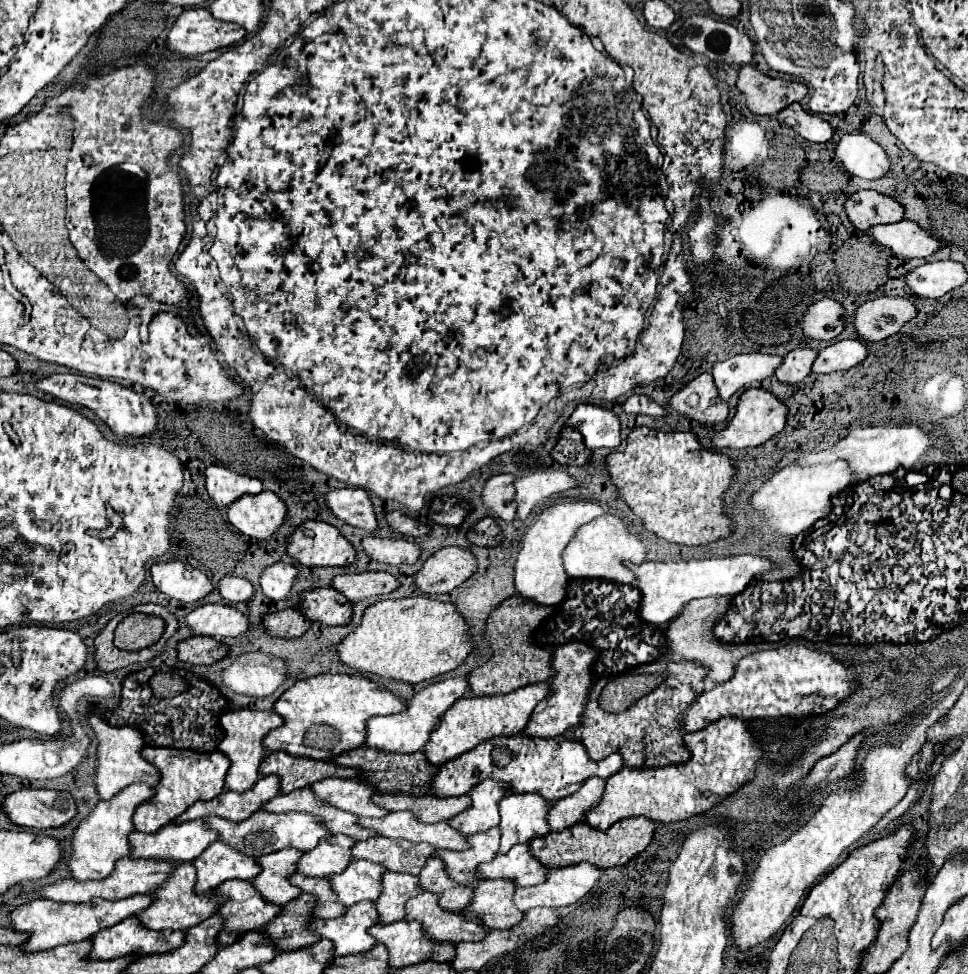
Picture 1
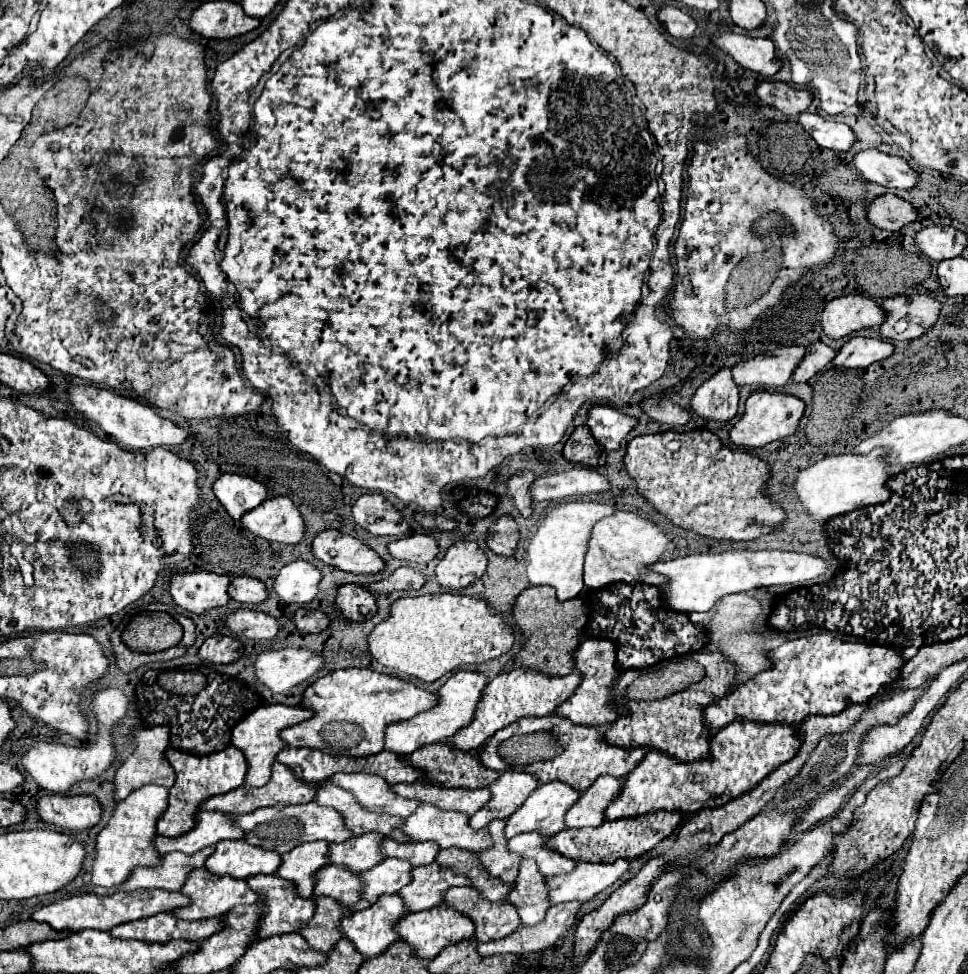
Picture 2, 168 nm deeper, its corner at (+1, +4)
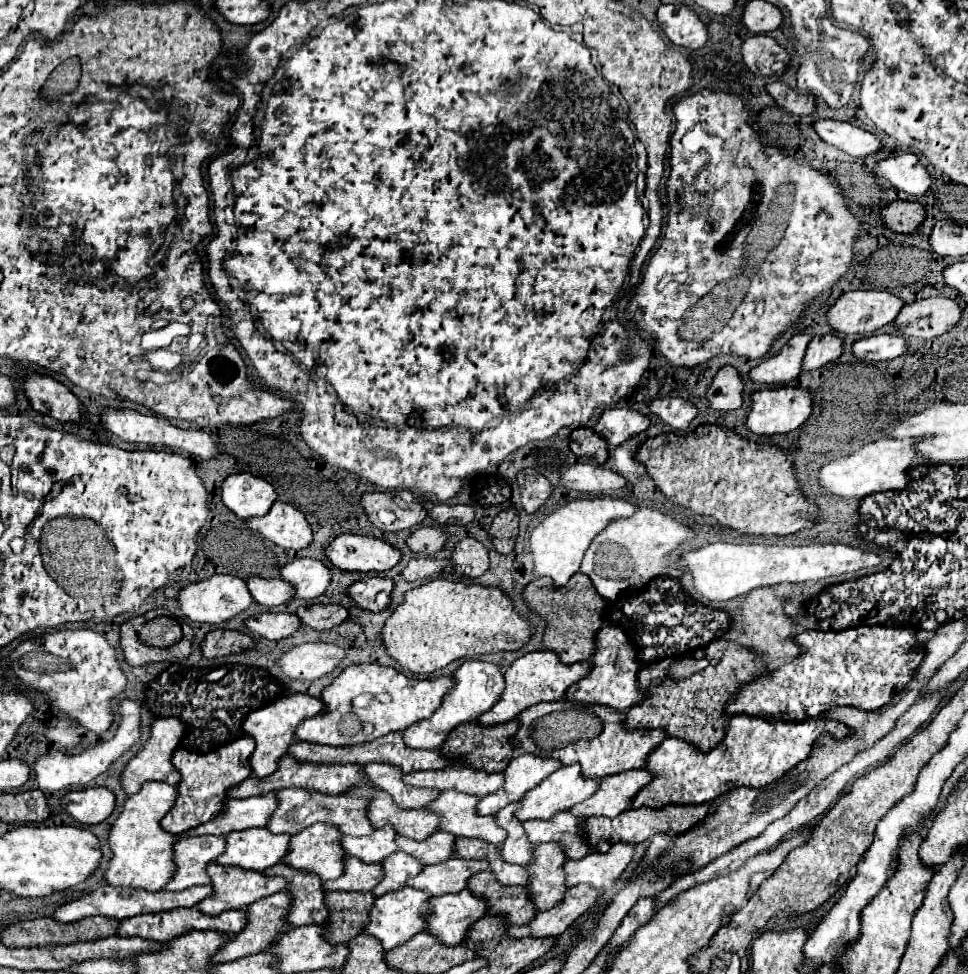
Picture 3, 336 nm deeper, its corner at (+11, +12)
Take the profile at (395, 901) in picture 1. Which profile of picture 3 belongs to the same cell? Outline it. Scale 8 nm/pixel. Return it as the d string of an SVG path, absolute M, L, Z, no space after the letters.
M450 858L440 864L424 866L424 870L410 878L406 884L412 888L426 890L430 896L444 896L450 892L460 892L466 888L468 880L482 870L488 870L488 860L462 860Z

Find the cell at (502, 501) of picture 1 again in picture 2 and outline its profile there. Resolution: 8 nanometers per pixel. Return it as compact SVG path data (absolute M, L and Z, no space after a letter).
M518 472L518 474L510 476L506 482L506 490L514 500L514 506L520 510L520 514L524 518L528 518L532 514L532 502L530 502L528 486L534 478L536 478L534 472Z

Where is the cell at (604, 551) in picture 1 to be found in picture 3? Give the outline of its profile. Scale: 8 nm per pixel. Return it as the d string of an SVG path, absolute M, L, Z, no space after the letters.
M638 508L632 518L608 524L608 528L592 540L590 548L584 554L580 572L590 576L600 596L604 596L610 602L616 602L620 594L638 592L658 576L682 578L684 570L670 560L670 554L684 542L690 542L692 538L694 532L678 520L652 508Z

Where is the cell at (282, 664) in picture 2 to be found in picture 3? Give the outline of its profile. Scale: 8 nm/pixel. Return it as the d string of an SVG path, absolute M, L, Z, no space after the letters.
M300 644L282 656L278 660L278 666L290 678L316 680L332 674L344 660L344 656L346 652L336 644Z

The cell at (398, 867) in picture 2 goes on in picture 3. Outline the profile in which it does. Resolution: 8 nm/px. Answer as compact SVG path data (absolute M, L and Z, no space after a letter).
M406 852L392 854L388 860L382 862L382 866L384 866L384 878L372 890L372 892L376 892L374 896L384 896L388 892L396 892L396 890L404 888L406 880L416 876L424 868L424 864L420 860L416 860L414 856L410 856Z

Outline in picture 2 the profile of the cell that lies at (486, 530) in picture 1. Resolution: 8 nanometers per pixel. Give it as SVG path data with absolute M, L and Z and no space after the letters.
M500 516L494 522L494 532L486 538L490 550L500 556L512 556L518 544L518 526L512 516Z

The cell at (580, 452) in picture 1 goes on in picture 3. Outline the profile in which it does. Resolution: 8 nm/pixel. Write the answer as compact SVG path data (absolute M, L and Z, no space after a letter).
M576 428L570 436L570 450L576 456L586 456L604 464L608 460L608 444L592 428Z

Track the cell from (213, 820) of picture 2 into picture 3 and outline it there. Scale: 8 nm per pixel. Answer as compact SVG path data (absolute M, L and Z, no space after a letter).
M264 794L264 796L252 796L244 800L234 800L230 798L226 802L226 810L214 818L208 824L198 826L196 830L190 830L182 836L202 836L202 834L222 834L226 836L228 832L240 832L248 828L262 828L268 824L272 812L276 810L276 794Z

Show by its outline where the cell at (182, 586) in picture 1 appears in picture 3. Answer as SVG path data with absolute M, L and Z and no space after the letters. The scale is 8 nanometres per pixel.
M216 574L208 580L196 582L186 586L184 590L180 590L178 594L180 600L180 608L182 612L192 620L192 622L202 622L202 624L222 624L232 620L236 614L248 610L254 600L246 588L246 582L236 578L236 576L228 576L228 574Z

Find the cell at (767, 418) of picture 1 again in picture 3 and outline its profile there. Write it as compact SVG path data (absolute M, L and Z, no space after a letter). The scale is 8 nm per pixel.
M806 388L758 390L752 394L752 412L746 424L754 434L786 434L810 418L812 404L812 394Z

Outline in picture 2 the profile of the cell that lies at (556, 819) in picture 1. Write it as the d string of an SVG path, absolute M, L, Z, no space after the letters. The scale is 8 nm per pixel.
M598 776L598 780L580 794L570 812L566 812L566 828L598 826L604 822L604 808L616 798L622 782L614 776Z

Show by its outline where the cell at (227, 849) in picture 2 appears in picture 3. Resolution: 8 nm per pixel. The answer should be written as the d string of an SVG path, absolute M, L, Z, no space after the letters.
M268 828L232 832L226 836L226 852L218 858L218 864L244 864L242 868L264 872L288 854L290 838L288 834L272 834Z

